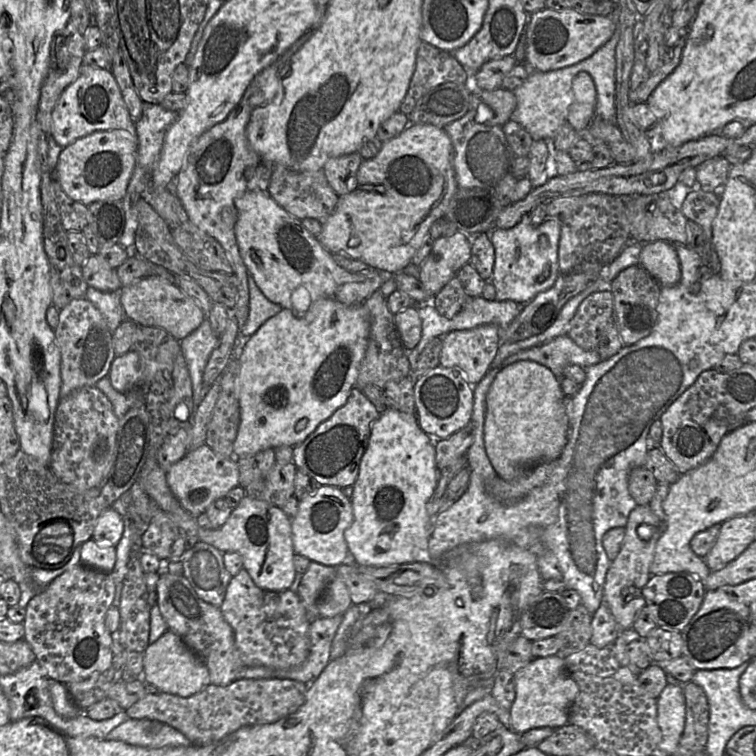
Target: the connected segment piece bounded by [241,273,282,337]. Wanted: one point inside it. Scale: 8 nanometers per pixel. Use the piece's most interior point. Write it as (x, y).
(261, 309)

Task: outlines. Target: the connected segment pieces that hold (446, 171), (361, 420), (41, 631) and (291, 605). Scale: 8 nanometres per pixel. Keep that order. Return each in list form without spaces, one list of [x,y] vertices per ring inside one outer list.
[[[408,124],[408,126],[396,137],[382,143],[379,153],[372,159],[363,160],[357,175],[357,187],[354,191],[338,197],[338,204],[335,211],[330,215],[325,223],[322,224],[322,231],[318,241],[332,254],[348,256],[352,259],[366,263],[370,268],[381,271],[384,274],[396,274],[401,272],[412,262],[412,258],[423,243],[424,238],[429,235],[430,227],[434,221],[445,216],[451,199],[457,192],[458,185],[455,178],[453,166],[454,148],[450,137],[443,128],[430,124]]]
[[[353,387],[347,402],[321,423],[301,444],[294,447],[292,462],[298,470],[314,478],[320,486],[328,485],[341,489],[353,486],[358,477],[361,458],[368,444],[372,423],[379,415],[380,411],[369,401],[361,389]]]
[[[84,564],[75,565],[70,570],[52,580],[43,590],[39,590],[27,603],[23,623],[24,640],[31,646],[36,661],[46,670],[51,680],[68,685],[106,671],[111,665],[113,635],[105,626],[105,615],[113,603],[115,583],[111,572],[104,572]]]
[[[243,568],[231,578],[222,606],[244,666],[288,670],[304,663],[310,652],[311,620],[298,595],[290,589],[268,591],[257,587]]]

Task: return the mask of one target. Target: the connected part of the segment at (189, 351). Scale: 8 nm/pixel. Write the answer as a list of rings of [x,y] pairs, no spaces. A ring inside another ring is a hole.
[[[206,317],[197,329],[179,342],[187,363],[192,388],[194,388],[193,402],[195,414],[197,406],[207,392],[202,384],[203,373],[212,351],[219,344],[219,338],[213,333],[210,321]]]

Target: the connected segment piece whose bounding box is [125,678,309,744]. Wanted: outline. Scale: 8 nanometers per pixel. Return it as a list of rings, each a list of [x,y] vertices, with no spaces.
[[[237,679],[228,685],[205,686],[201,691],[190,697],[181,697],[165,693],[158,688],[146,684],[144,696],[125,710],[128,718],[157,720],[179,730],[192,744],[214,744],[229,734],[246,725],[271,724],[295,712],[305,701],[309,684],[304,682],[281,679]]]

